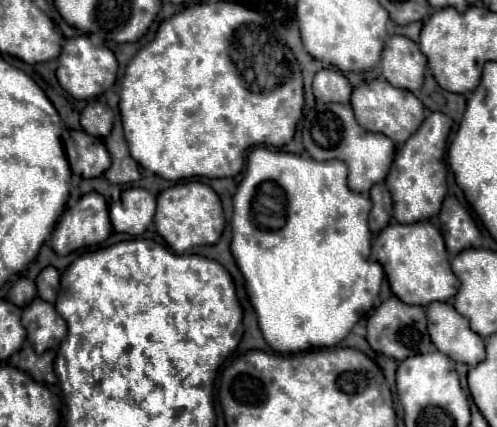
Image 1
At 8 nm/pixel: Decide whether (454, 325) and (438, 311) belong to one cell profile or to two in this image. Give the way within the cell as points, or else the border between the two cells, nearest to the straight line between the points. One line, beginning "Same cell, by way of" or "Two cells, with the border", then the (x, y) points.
Same cell, by way of (449, 314)

